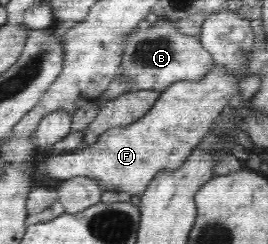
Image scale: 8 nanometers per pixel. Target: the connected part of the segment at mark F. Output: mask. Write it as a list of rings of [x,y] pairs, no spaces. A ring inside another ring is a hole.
[[[217,66],[204,80],[178,81],[161,93],[157,104],[145,117],[126,127],[110,128],[92,145],[79,150],[38,159],[36,169],[42,177],[72,179],[84,176],[94,180],[102,191],[127,191],[137,199],[162,171],[176,171],[210,133],[212,124],[228,103],[239,98],[240,82],[230,70]]]

